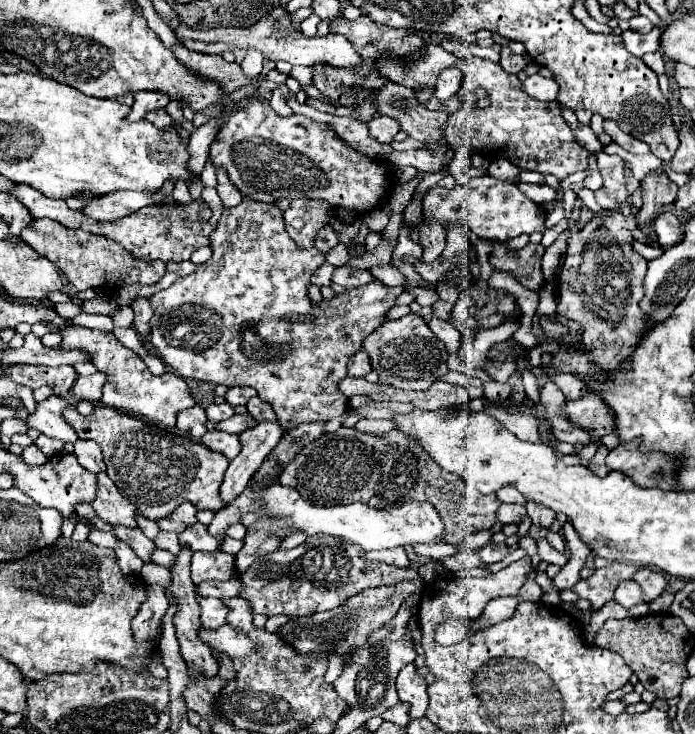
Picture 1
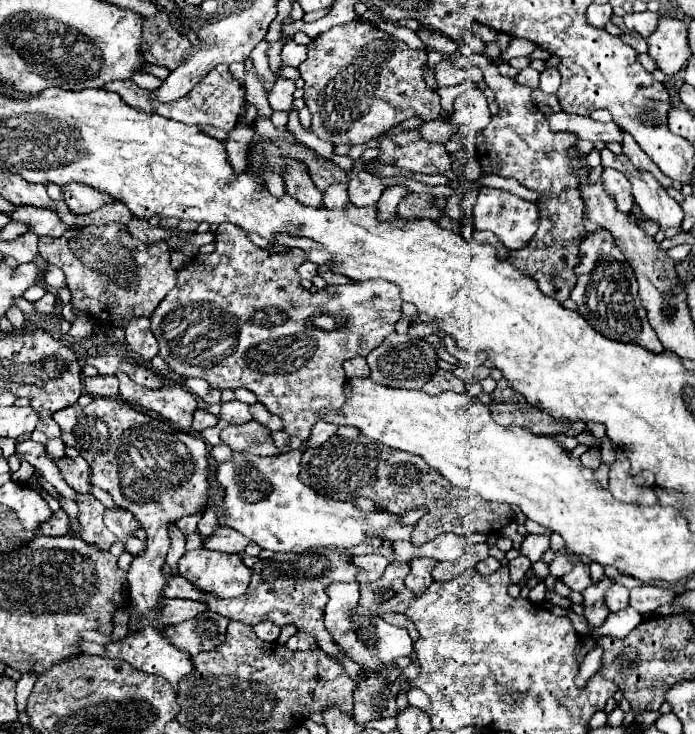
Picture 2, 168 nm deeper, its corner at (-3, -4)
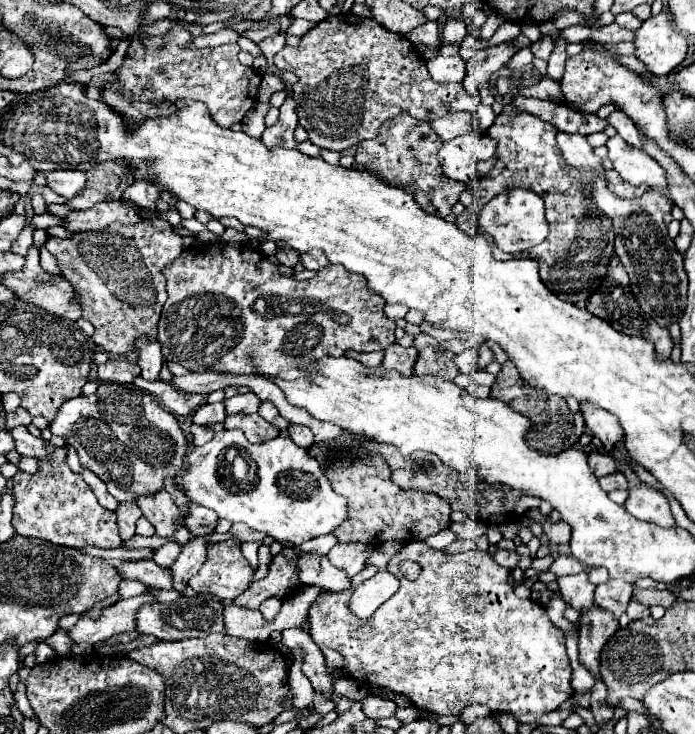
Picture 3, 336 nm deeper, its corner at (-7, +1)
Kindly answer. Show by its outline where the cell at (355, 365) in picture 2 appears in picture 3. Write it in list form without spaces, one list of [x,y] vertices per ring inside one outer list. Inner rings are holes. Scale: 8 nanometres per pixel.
[[[348,350],[346,356],[358,360],[364,366],[378,366],[378,364],[382,364],[384,352],[356,352],[356,350]]]

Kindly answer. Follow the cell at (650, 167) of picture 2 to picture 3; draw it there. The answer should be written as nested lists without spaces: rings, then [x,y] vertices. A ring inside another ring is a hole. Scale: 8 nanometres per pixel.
[[[622,110],[612,112],[612,114],[608,116],[608,124],[612,124],[626,142],[630,142],[630,144],[636,146],[636,148],[642,148],[642,146],[640,146],[640,134],[638,134],[636,124],[634,124]]]

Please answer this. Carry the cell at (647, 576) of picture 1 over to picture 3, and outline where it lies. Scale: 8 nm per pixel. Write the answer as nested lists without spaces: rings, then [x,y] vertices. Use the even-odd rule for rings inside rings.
[[[630,602],[630,604],[628,604],[628,610],[626,610],[626,616],[630,618],[630,622],[634,622],[634,620],[640,620],[640,618],[646,618],[646,616],[650,616],[650,608],[646,608],[646,606],[640,606],[638,602]]]

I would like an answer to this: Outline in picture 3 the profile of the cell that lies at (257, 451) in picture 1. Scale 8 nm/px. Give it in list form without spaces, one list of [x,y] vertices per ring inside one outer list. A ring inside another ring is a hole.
[[[196,538],[194,542],[188,542],[182,552],[178,554],[176,562],[170,566],[172,572],[172,586],[176,592],[184,594],[188,580],[200,570],[204,558],[206,558],[208,542],[204,538]]]

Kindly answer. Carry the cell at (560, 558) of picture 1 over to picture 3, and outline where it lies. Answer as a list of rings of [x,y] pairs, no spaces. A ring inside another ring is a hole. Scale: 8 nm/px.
[[[558,556],[554,560],[554,564],[550,566],[550,572],[554,572],[558,578],[568,576],[568,574],[578,574],[582,570],[584,570],[584,566],[580,562],[576,562],[576,558],[572,558],[572,556]]]

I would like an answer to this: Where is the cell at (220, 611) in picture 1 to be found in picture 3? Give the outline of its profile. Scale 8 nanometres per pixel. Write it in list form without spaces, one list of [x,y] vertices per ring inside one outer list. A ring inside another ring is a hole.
[[[140,594],[132,596],[126,600],[118,600],[116,604],[104,608],[98,618],[90,618],[86,614],[80,616],[74,628],[68,630],[68,636],[72,642],[88,642],[88,644],[98,644],[114,634],[130,632],[134,630],[134,616],[136,610],[144,602],[154,602],[150,594]]]

